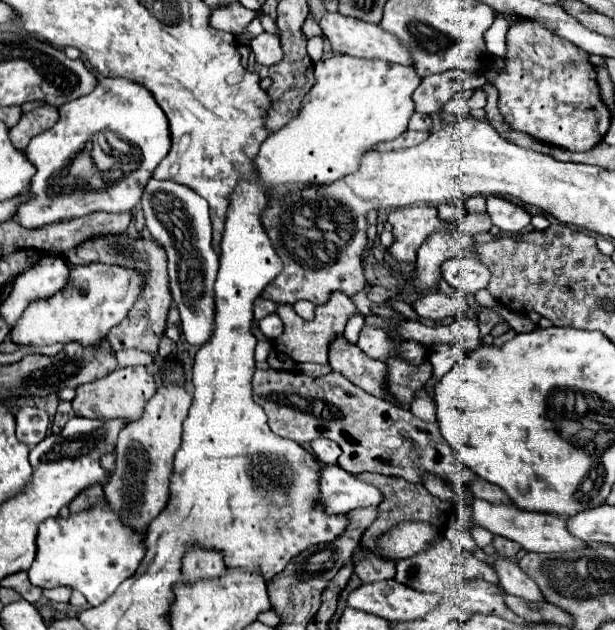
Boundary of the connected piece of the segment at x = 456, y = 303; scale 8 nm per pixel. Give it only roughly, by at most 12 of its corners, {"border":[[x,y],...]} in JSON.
{"border":[[426,294],[412,304],[420,318],[442,320],[466,308],[462,296]]}

